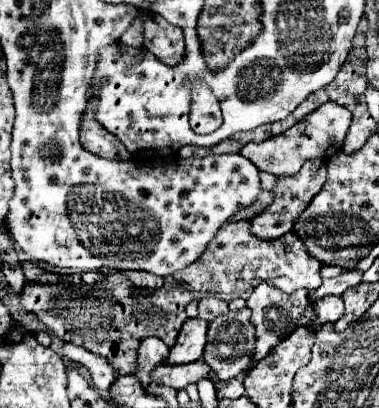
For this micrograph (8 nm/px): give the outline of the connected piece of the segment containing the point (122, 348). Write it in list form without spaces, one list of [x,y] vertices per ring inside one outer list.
[[[26,282],[20,294],[20,304],[26,312],[34,314],[52,336],[100,354],[110,362],[118,376],[124,376],[134,374],[136,348],[142,338],[156,336],[168,346],[174,344],[178,330],[186,320],[184,308],[192,300],[192,292],[186,290],[184,284],[174,284],[170,288],[156,288],[152,294],[146,288],[144,292],[128,298],[128,302],[114,302],[112,298],[118,298],[118,294],[112,294],[112,290],[106,290],[106,286],[92,288],[90,296],[70,298],[66,292],[52,292],[52,288],[46,288],[40,282]]]

